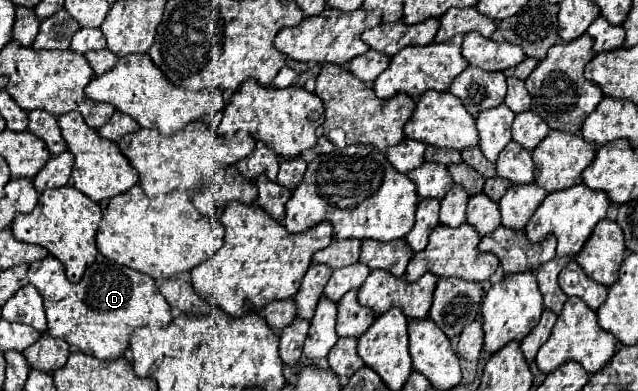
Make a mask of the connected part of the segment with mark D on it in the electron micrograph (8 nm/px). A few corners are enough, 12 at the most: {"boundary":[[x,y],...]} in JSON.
{"boundary":[[47,256],[29,266],[47,332],[101,360],[137,326],[163,328],[155,280],[97,258],[73,284]]}

